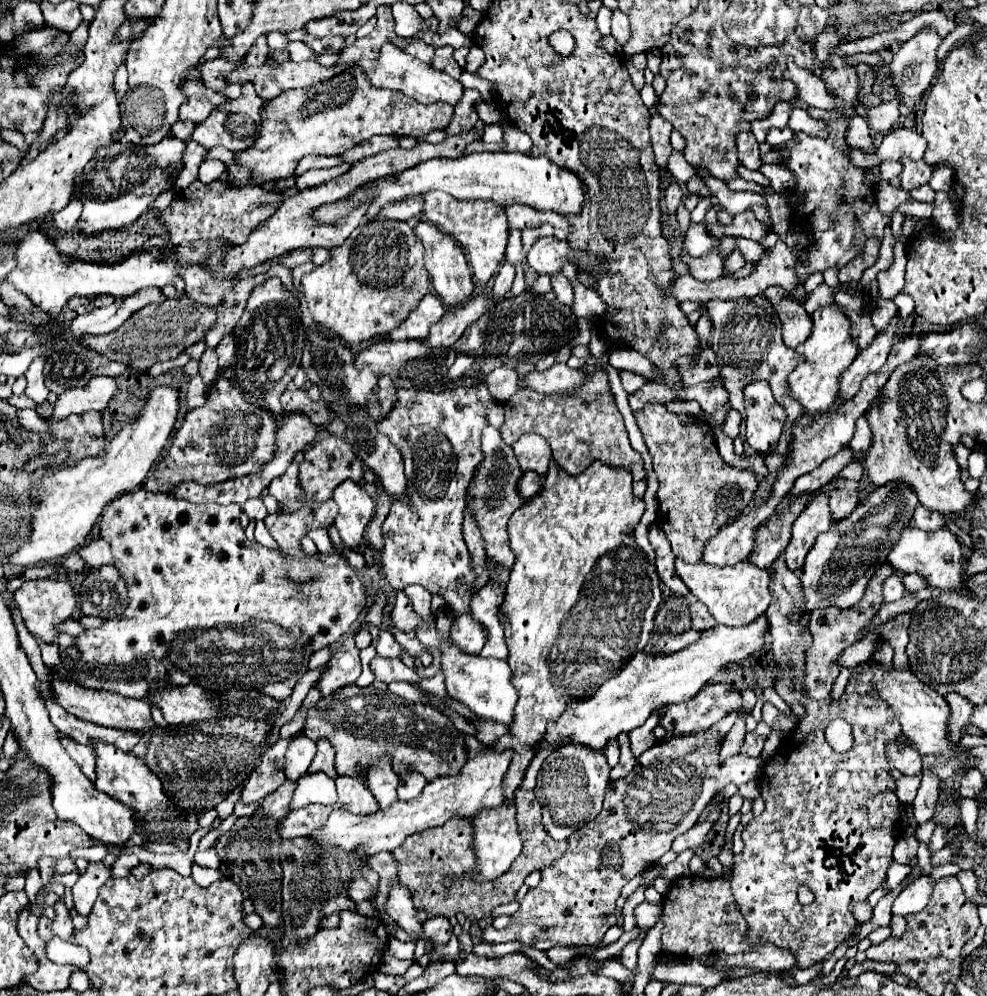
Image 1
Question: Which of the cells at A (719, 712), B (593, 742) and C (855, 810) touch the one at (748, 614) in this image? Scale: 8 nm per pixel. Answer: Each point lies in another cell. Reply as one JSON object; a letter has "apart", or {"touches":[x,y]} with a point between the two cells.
{"A":"apart","B":{"touches":[741,624]},"C":{"touches":[771,590]}}

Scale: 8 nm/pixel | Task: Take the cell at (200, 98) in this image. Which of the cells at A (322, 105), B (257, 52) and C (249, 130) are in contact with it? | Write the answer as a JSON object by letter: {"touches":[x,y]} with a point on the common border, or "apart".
{"A":"apart","B":"apart","C":{"touches":[212,111]}}

